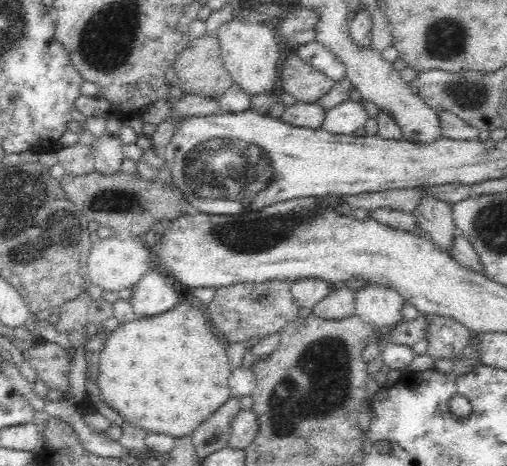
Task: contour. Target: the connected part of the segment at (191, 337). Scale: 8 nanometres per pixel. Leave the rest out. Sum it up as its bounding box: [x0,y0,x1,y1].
[97,304,232,437]

